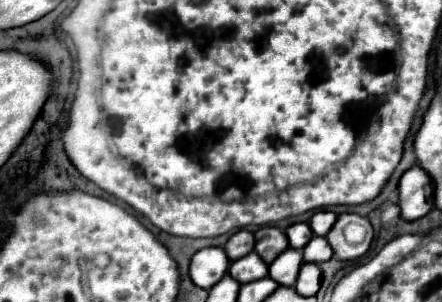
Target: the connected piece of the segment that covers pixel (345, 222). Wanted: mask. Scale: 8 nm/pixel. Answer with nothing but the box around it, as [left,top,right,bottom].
[326,214,372,260]

